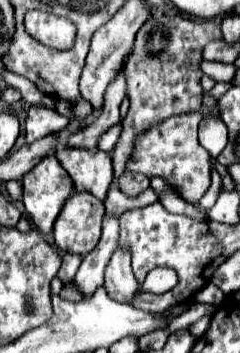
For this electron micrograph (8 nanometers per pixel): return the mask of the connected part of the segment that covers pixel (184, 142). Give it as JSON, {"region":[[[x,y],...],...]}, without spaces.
{"region":[[[201,105],[193,113],[183,113],[163,119],[161,123],[143,131],[135,141],[133,153],[127,161],[127,169],[143,173],[147,177],[165,179],[169,185],[175,185],[187,201],[201,199],[211,187],[211,155],[197,141],[197,127],[207,115],[219,117],[219,105],[213,107]]]}

